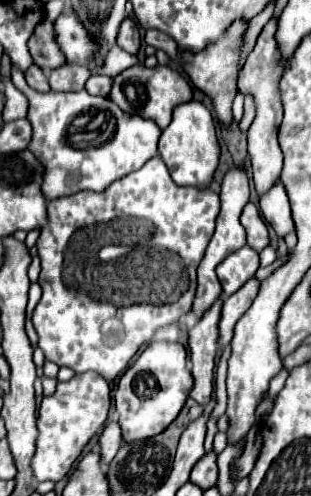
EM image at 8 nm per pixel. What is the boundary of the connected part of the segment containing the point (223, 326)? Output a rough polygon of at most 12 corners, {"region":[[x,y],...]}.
{"region":[[249,278],[225,298],[219,322],[219,346],[233,338],[237,320],[253,304],[261,282]]}

